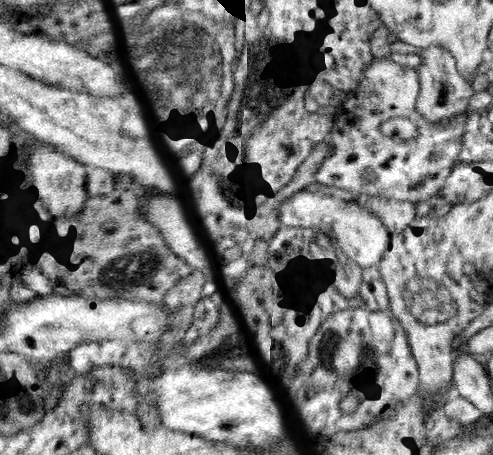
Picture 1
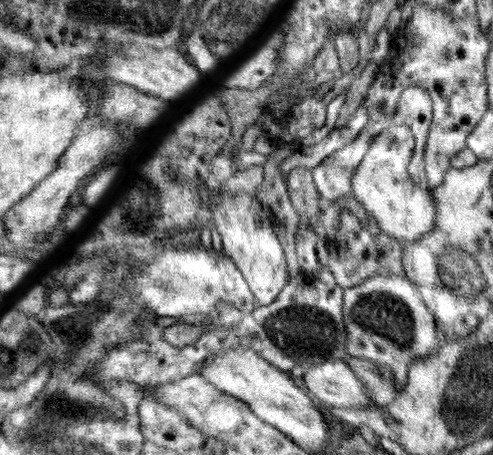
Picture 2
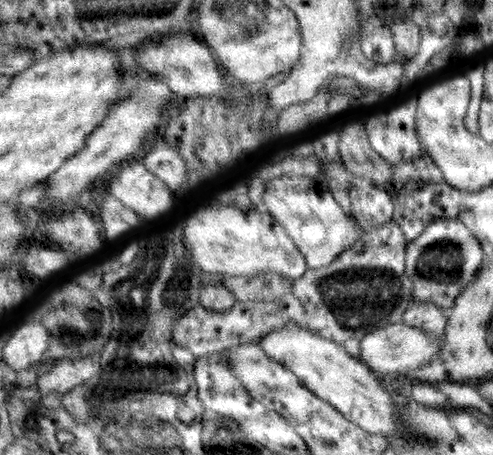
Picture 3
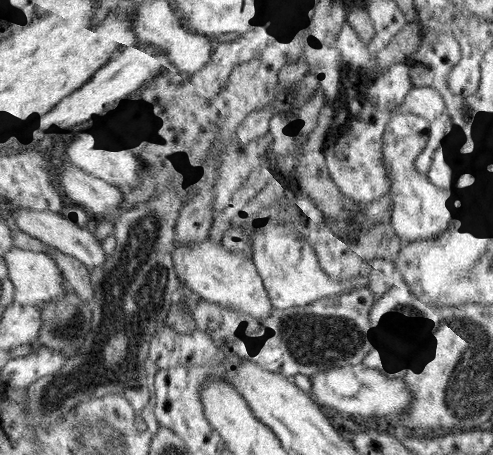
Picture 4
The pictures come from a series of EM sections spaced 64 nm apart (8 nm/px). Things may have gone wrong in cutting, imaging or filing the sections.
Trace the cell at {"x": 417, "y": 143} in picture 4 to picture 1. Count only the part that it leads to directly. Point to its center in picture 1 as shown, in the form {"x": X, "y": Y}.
{"x": 363, "y": 236}

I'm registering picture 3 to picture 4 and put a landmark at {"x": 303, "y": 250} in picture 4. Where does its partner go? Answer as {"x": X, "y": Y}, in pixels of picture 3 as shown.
{"x": 330, "y": 200}

